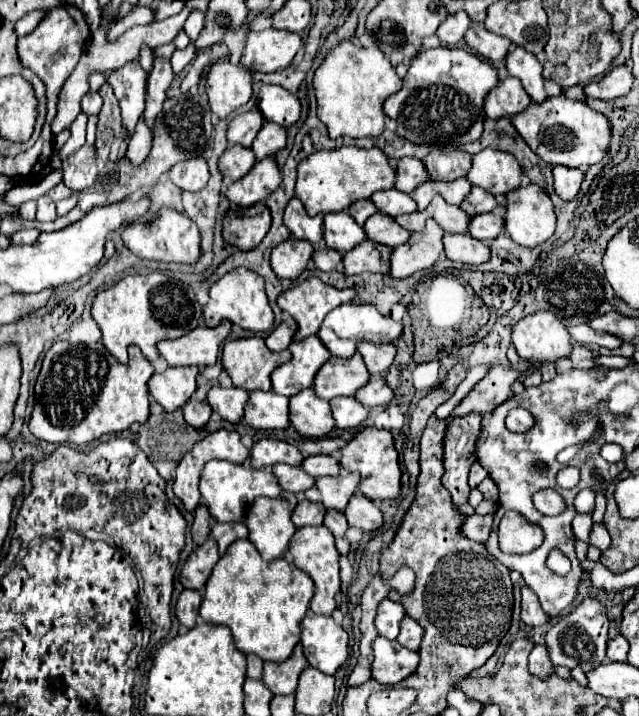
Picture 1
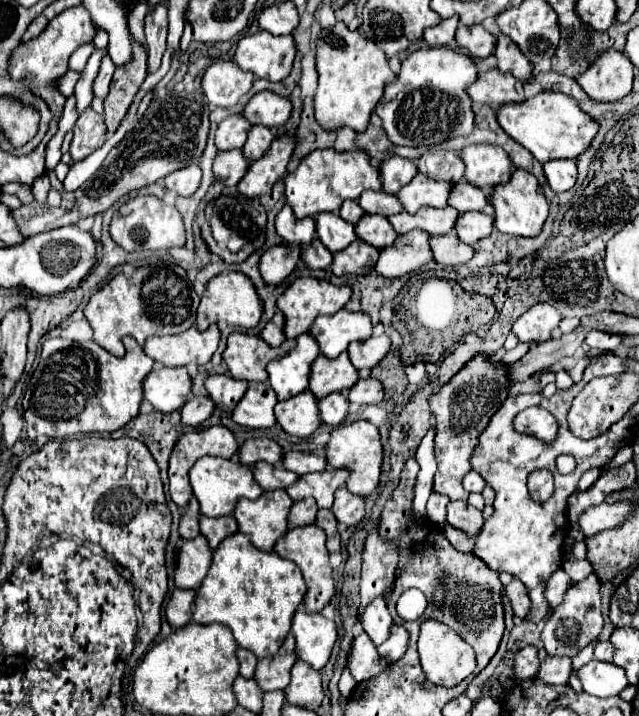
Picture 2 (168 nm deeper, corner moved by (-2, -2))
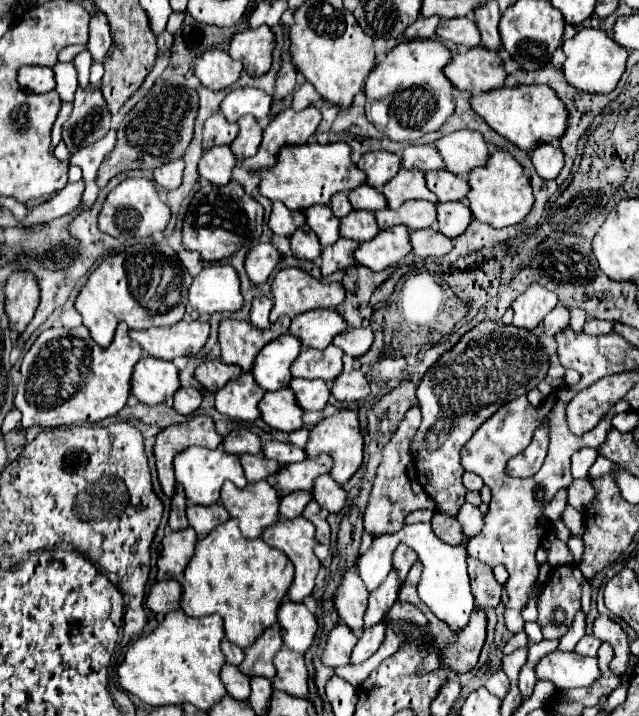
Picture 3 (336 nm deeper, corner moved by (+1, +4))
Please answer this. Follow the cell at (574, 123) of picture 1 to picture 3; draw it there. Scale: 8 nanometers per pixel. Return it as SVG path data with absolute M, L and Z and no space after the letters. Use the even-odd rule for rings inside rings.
M539 84L539 86L513 86L513 88L497 88L481 94L471 96L471 108L503 138L507 138L511 144L517 144L517 148L531 152L535 144L541 142L555 142L559 136L563 136L563 126L567 126L567 110L563 108L563 102L551 92L551 88Z

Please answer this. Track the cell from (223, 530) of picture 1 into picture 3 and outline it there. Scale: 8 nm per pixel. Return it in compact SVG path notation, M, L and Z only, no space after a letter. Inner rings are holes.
M221 502L209 504L209 506L199 506L191 504L187 508L187 520L189 526L197 532L197 538L205 538L217 524L223 524L229 520L229 512L223 508Z

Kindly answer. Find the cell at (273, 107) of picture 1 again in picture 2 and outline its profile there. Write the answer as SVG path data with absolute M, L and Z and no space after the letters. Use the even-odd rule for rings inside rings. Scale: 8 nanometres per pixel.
M258 92L250 98L246 104L244 118L248 118L252 124L264 124L264 126L284 126L292 116L292 102L276 92Z

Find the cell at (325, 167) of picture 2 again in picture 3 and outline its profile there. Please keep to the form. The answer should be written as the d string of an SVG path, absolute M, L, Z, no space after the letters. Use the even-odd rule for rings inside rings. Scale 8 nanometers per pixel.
M307 142L307 144L289 144L289 146L283 146L277 154L277 162L269 168L261 168L257 170L261 182L259 182L259 194L269 198L271 202L275 200L281 200L289 210L307 210L309 206L315 206L315 204L329 204L331 202L331 196L335 192L349 192L351 188L359 186L365 182L365 176L363 172L351 162L349 158L351 154L351 148L345 144L345 142L335 142L335 144L315 144L315 142Z

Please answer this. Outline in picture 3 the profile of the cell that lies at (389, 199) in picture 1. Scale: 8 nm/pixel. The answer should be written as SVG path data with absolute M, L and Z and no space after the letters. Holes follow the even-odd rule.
M361 184L361 186L353 188L349 192L349 202L355 210L369 210L369 212L377 212L377 210L387 206L385 196L379 190L367 186L367 184Z

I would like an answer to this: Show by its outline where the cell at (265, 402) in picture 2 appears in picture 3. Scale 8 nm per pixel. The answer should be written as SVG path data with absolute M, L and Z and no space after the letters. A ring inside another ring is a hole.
M243 372L239 378L229 380L215 394L215 408L221 414L227 414L233 420L253 422L259 418L259 400L263 398L263 388L251 380L249 372Z

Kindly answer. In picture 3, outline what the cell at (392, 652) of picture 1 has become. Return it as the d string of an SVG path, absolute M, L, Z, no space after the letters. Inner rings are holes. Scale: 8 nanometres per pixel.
M335 624L327 634L327 644L321 654L321 662L331 668L349 664L349 656L355 648L355 642L357 638L351 632L351 628L347 628L345 624Z

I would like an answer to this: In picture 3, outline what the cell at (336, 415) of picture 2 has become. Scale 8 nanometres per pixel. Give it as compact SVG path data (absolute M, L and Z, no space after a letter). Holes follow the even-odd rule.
M293 378L289 382L289 388L295 392L295 400L305 412L309 412L309 410L323 412L323 408L327 406L327 400L331 396L331 390L329 390L327 382L323 382L323 380Z

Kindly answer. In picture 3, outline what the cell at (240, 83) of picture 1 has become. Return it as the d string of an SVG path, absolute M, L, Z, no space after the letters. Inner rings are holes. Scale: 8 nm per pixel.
M211 48L203 52L195 64L195 76L205 88L223 90L235 84L241 76L243 64L233 60L225 50Z

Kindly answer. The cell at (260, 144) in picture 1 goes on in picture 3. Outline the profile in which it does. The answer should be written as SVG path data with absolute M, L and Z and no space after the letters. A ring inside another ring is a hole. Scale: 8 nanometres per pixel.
M241 116L237 124L239 124L239 136L231 142L231 152L237 156L237 160L245 160L257 154L263 130L253 116Z

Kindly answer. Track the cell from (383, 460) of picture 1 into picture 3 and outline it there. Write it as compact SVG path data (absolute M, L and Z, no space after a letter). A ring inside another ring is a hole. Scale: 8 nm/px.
M337 410L335 414L323 418L319 424L315 424L315 428L311 430L309 442L305 446L305 454L309 458L313 458L317 454L329 454L333 458L333 468L331 468L329 476L337 484L345 484L363 462L363 436L359 430L357 412L355 410Z

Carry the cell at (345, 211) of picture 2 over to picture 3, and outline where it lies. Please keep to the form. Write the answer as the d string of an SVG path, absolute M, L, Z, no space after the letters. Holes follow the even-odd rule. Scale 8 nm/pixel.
M335 194L335 196L331 198L331 210L333 210L333 214L335 214L337 218L347 216L347 212L353 210L351 204L349 204L349 200L347 200L347 194Z

